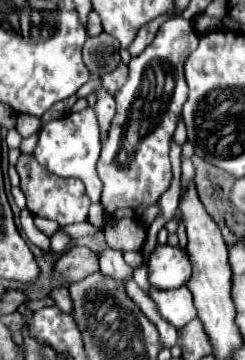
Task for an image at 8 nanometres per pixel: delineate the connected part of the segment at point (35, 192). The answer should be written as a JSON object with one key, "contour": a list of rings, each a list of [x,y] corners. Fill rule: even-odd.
{"contour":[[[21,154],[19,156],[17,172],[21,176],[21,190],[23,190],[25,198],[27,198],[27,208],[35,216],[51,218],[51,220],[59,222],[61,226],[87,220],[87,210],[89,210],[91,202],[89,202],[89,196],[85,194],[85,186],[83,186],[81,180],[77,180],[77,178],[61,178],[61,176],[51,174],[49,170],[45,170],[45,166],[41,166],[35,160],[33,154]]]}

